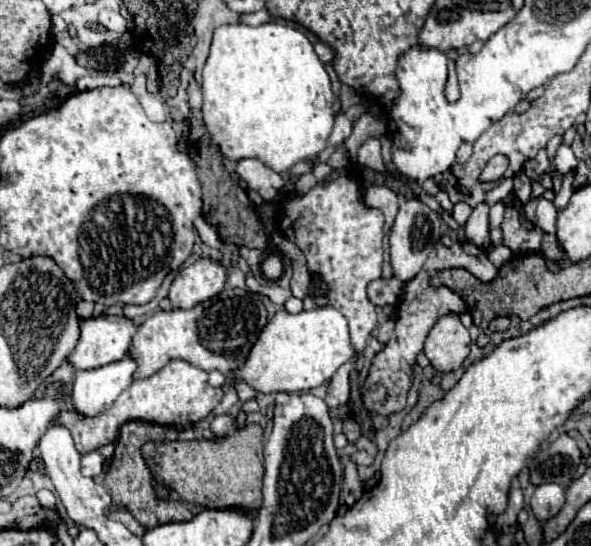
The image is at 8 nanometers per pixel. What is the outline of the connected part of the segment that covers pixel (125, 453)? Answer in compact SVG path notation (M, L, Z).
M129 422L121 426L121 434L115 446L115 454L113 454L113 462L107 470L107 476L103 480L103 488L111 494L111 500L115 504L123 504L147 530L155 528L157 524L169 524L169 522L183 522L183 520L191 520L193 514L191 510L187 510L187 506L177 506L175 502L167 502L167 500L157 500L153 488L151 488L151 472L141 456L141 446L147 440L155 440L157 434L161 434L163 428L159 424L149 424L149 422Z

